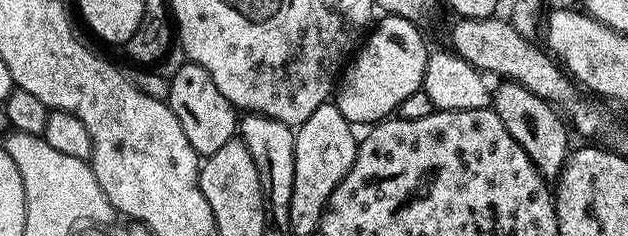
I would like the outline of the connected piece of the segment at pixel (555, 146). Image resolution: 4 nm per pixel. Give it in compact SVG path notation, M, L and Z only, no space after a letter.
M500 81L490 95L490 106L493 111L502 117L502 125L524 149L539 168L541 175L549 181L559 180L564 163L568 160L568 131L560 124L556 116L557 111L553 104L546 102L542 97L530 93L520 83Z

